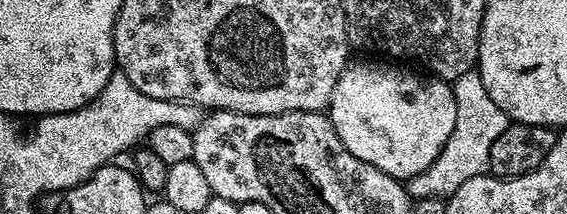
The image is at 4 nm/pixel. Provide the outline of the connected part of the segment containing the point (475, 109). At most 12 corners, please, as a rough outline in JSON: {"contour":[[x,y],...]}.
{"contour":[[480,70],[452,82],[455,128],[425,172],[448,197],[489,170],[511,123]]}

